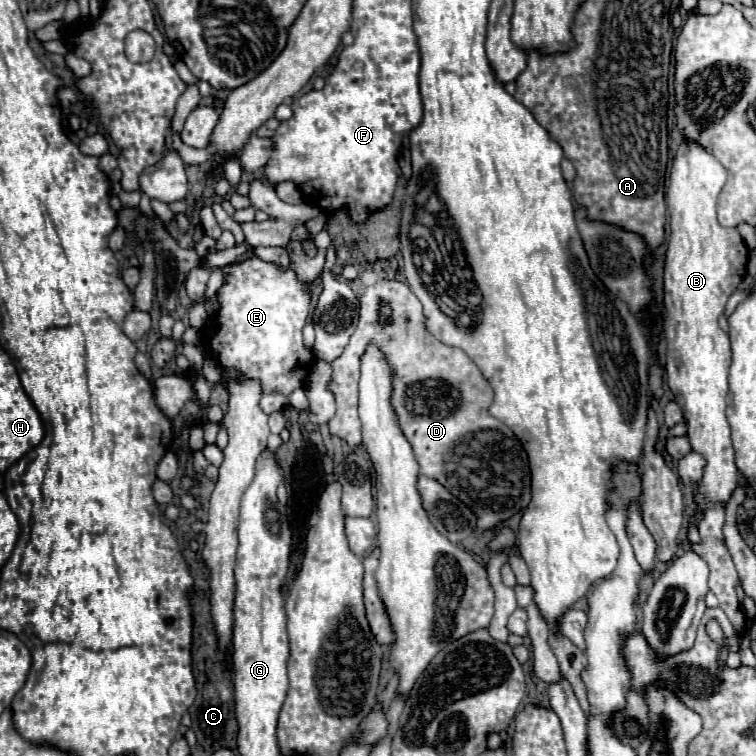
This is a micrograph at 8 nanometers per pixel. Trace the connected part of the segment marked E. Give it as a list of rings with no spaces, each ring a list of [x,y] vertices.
[[[257,254],[243,262],[227,264],[221,268],[221,272],[223,284],[217,290],[219,310],[215,318],[211,318],[213,324],[205,324],[205,330],[209,332],[209,336],[213,336],[215,342],[215,348],[211,348],[213,358],[223,370],[235,370],[241,380],[259,380],[263,394],[279,392],[283,396],[289,396],[293,390],[303,388],[303,380],[307,380],[309,368],[313,368],[315,360],[311,348],[305,346],[303,340],[303,326],[311,308],[311,284],[303,284],[291,266],[279,268],[277,264],[261,260]]]

